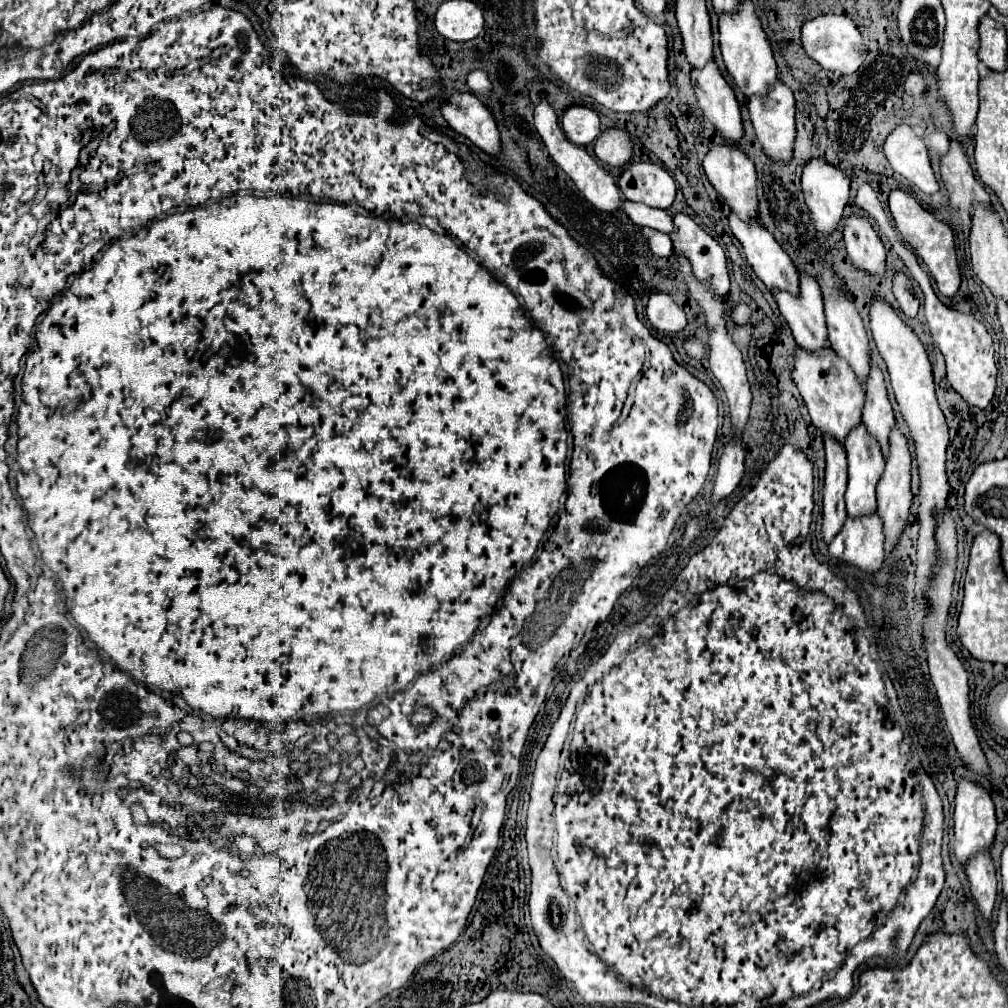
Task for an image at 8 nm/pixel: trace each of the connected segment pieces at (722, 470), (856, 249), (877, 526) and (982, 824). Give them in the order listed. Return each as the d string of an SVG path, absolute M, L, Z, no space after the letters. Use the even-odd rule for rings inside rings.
M737 438L735 442L725 446L725 452L719 460L719 474L713 488L713 506L717 506L725 496L729 496L737 488L743 476L743 466L745 466L745 450L741 448Z
M845 216L843 218L843 240L847 254L853 260L853 266L867 270L875 276L885 272L885 246L875 232L873 224L863 216Z
M877 512L859 518L847 516L841 532L829 542L829 552L869 574L877 574L877 568L883 564L883 544L883 520Z
M961 778L957 782L957 796L955 796L955 856L959 864L965 864L965 860L973 852L989 850L995 838L995 828L997 828L997 818L995 818L995 806L989 796L989 792L979 786L977 782L971 782L969 778Z

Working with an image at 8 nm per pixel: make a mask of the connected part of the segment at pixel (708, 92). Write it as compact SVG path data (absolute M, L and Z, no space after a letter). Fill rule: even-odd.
M709 60L701 70L693 68L691 82L705 118L715 124L715 128L727 142L739 142L743 136L739 102L733 88L719 72L715 60Z

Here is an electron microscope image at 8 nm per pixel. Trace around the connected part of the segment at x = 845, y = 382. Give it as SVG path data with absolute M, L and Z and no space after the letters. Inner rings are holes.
M797 346L793 350L791 378L805 400L815 428L823 434L831 434L839 442L845 442L849 428L853 428L853 424L861 420L861 404L865 398L863 384L851 370L851 366L843 358L839 358L829 346L821 352L809 352Z

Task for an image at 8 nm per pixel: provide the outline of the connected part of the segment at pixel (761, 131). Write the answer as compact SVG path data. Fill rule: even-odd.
M775 82L773 88L765 96L751 96L749 98L749 116L755 126L757 138L763 144L765 154L775 162L791 162L791 150L795 142L795 98L793 90L783 82Z

